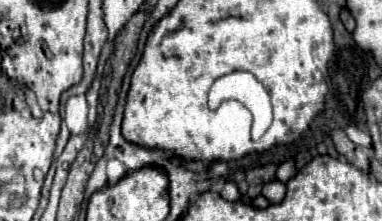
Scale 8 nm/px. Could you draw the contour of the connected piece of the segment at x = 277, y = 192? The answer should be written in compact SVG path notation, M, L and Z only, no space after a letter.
M274 180L274 182L268 182L264 188L262 188L262 196L266 196L272 204L278 204L286 194L286 186L280 182L280 180Z

